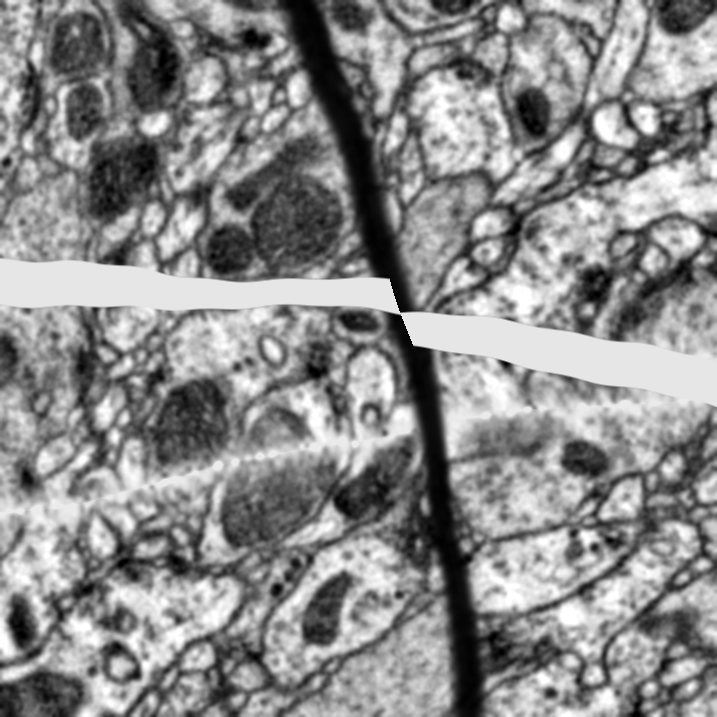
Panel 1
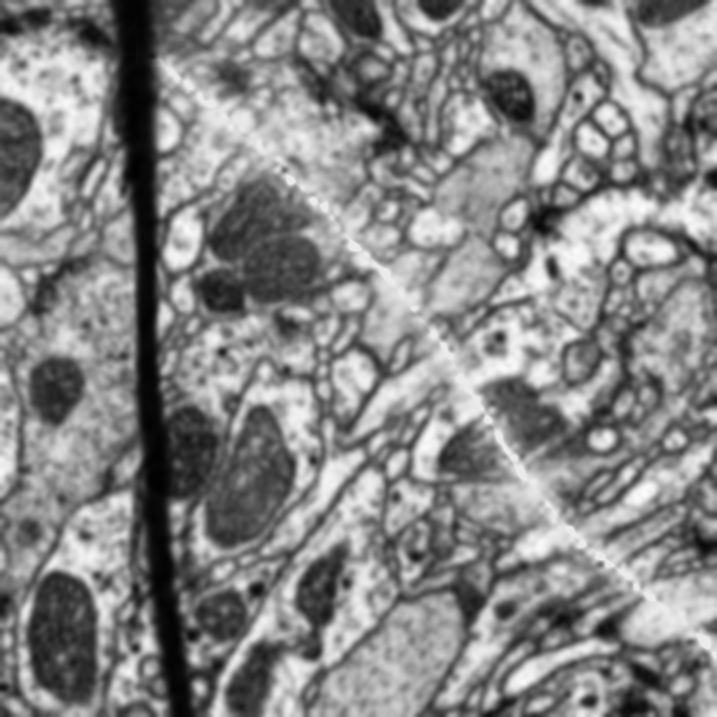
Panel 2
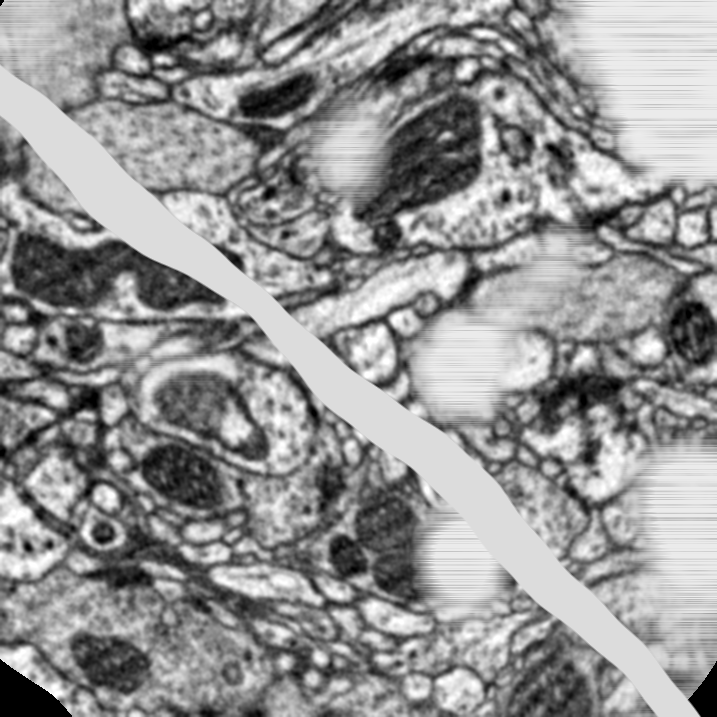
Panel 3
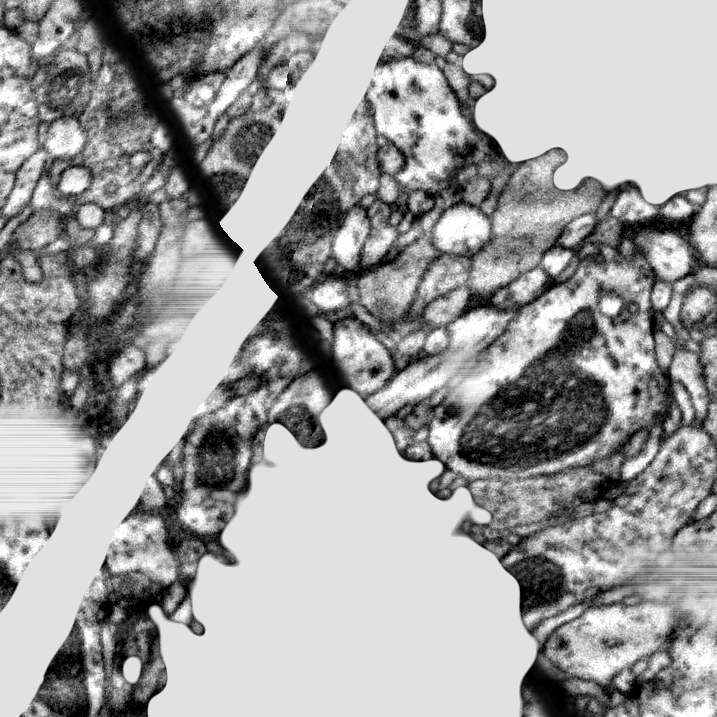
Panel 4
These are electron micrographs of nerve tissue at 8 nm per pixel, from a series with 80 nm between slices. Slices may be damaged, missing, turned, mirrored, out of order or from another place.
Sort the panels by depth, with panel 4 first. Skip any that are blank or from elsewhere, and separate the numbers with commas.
4, 3, 2, 1

